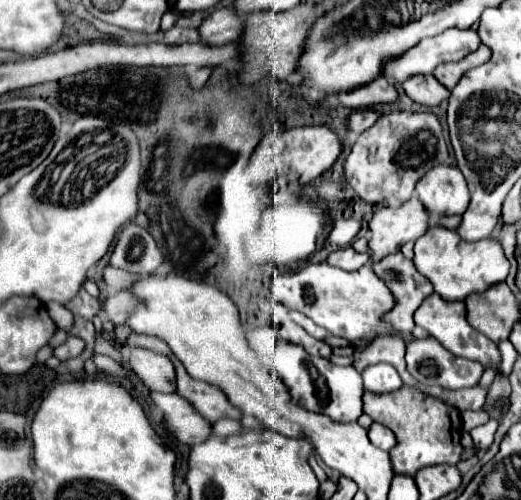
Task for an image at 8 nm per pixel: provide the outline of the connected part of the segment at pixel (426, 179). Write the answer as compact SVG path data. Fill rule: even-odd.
M438 165L428 171L416 185L416 195L432 217L462 215L468 207L466 179L458 167Z

